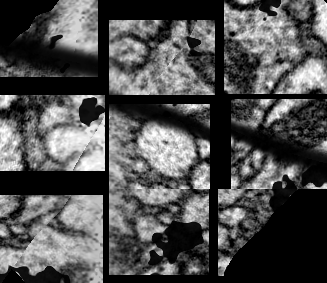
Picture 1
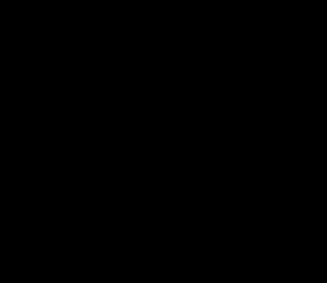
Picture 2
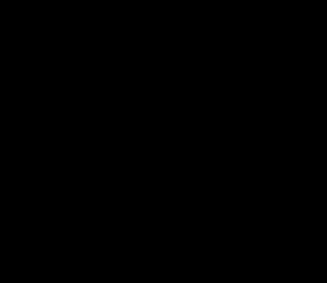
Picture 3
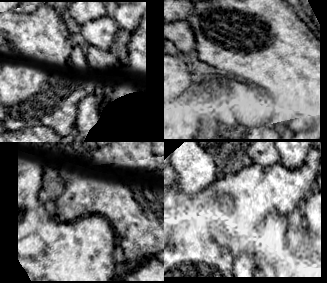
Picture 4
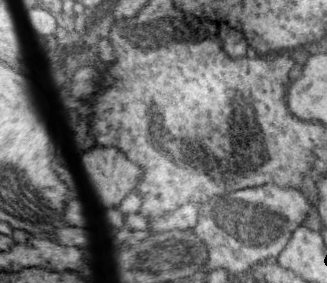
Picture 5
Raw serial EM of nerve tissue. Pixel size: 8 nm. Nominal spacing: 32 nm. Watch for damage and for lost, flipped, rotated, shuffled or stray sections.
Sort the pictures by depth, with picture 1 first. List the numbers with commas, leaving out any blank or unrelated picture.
1, 5, 4

